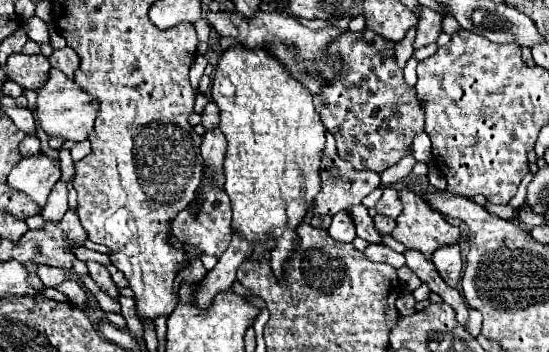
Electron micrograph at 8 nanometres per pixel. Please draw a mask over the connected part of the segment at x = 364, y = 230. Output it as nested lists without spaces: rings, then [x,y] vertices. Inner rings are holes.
[[[363,204],[351,206],[349,214],[355,218],[355,226],[357,226],[357,236],[359,238],[367,240],[369,244],[383,244],[383,234],[377,232],[377,228],[373,224],[373,218],[369,216],[369,212],[367,212],[367,208]]]

